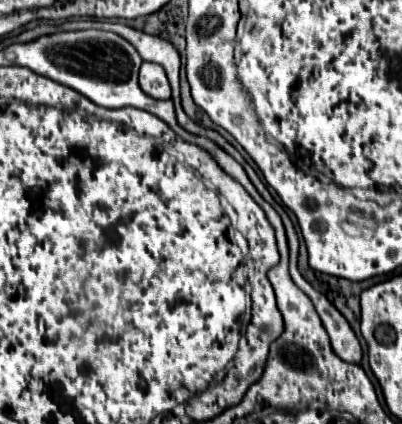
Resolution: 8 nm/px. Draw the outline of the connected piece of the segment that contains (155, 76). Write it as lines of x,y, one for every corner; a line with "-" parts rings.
142,62
140,68
140,88
156,98
156,100
168,100
170,98
170,84
166,78
166,72
160,64
154,62

